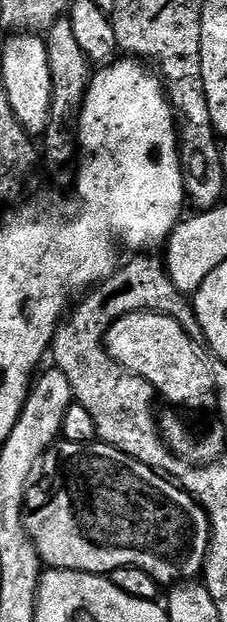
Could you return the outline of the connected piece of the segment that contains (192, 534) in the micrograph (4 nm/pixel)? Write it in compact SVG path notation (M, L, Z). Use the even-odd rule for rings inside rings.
M99 441L85 444L64 443L61 448L60 471L56 471L52 475L53 481L56 482L52 487L52 496L37 511L29 510L24 517L24 527L28 530L28 536L32 538L32 544L36 546L41 564L58 571L85 571L91 575L102 576L107 576L119 567L137 567L146 573L150 573L150 577L154 577L157 583L161 585L179 585L185 581L192 581L203 572L204 562L208 556L208 541L210 538L208 514L183 487L177 485L171 478L154 472L146 465L126 457L117 447L110 447L107 443Z

